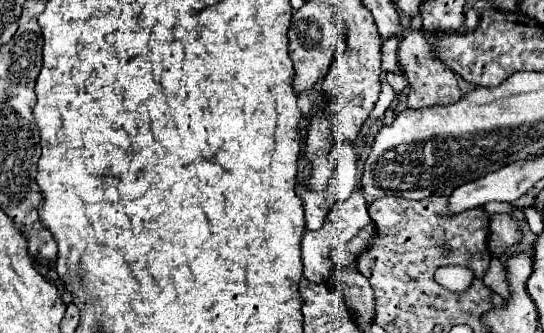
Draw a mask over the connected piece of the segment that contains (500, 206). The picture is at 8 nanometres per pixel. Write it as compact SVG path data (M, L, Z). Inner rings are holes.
M489 202L489 204L485 204L485 206L483 206L483 210L485 210L489 216L493 216L493 214L503 214L503 212L511 214L513 206L511 206L511 204L507 204L507 202Z

